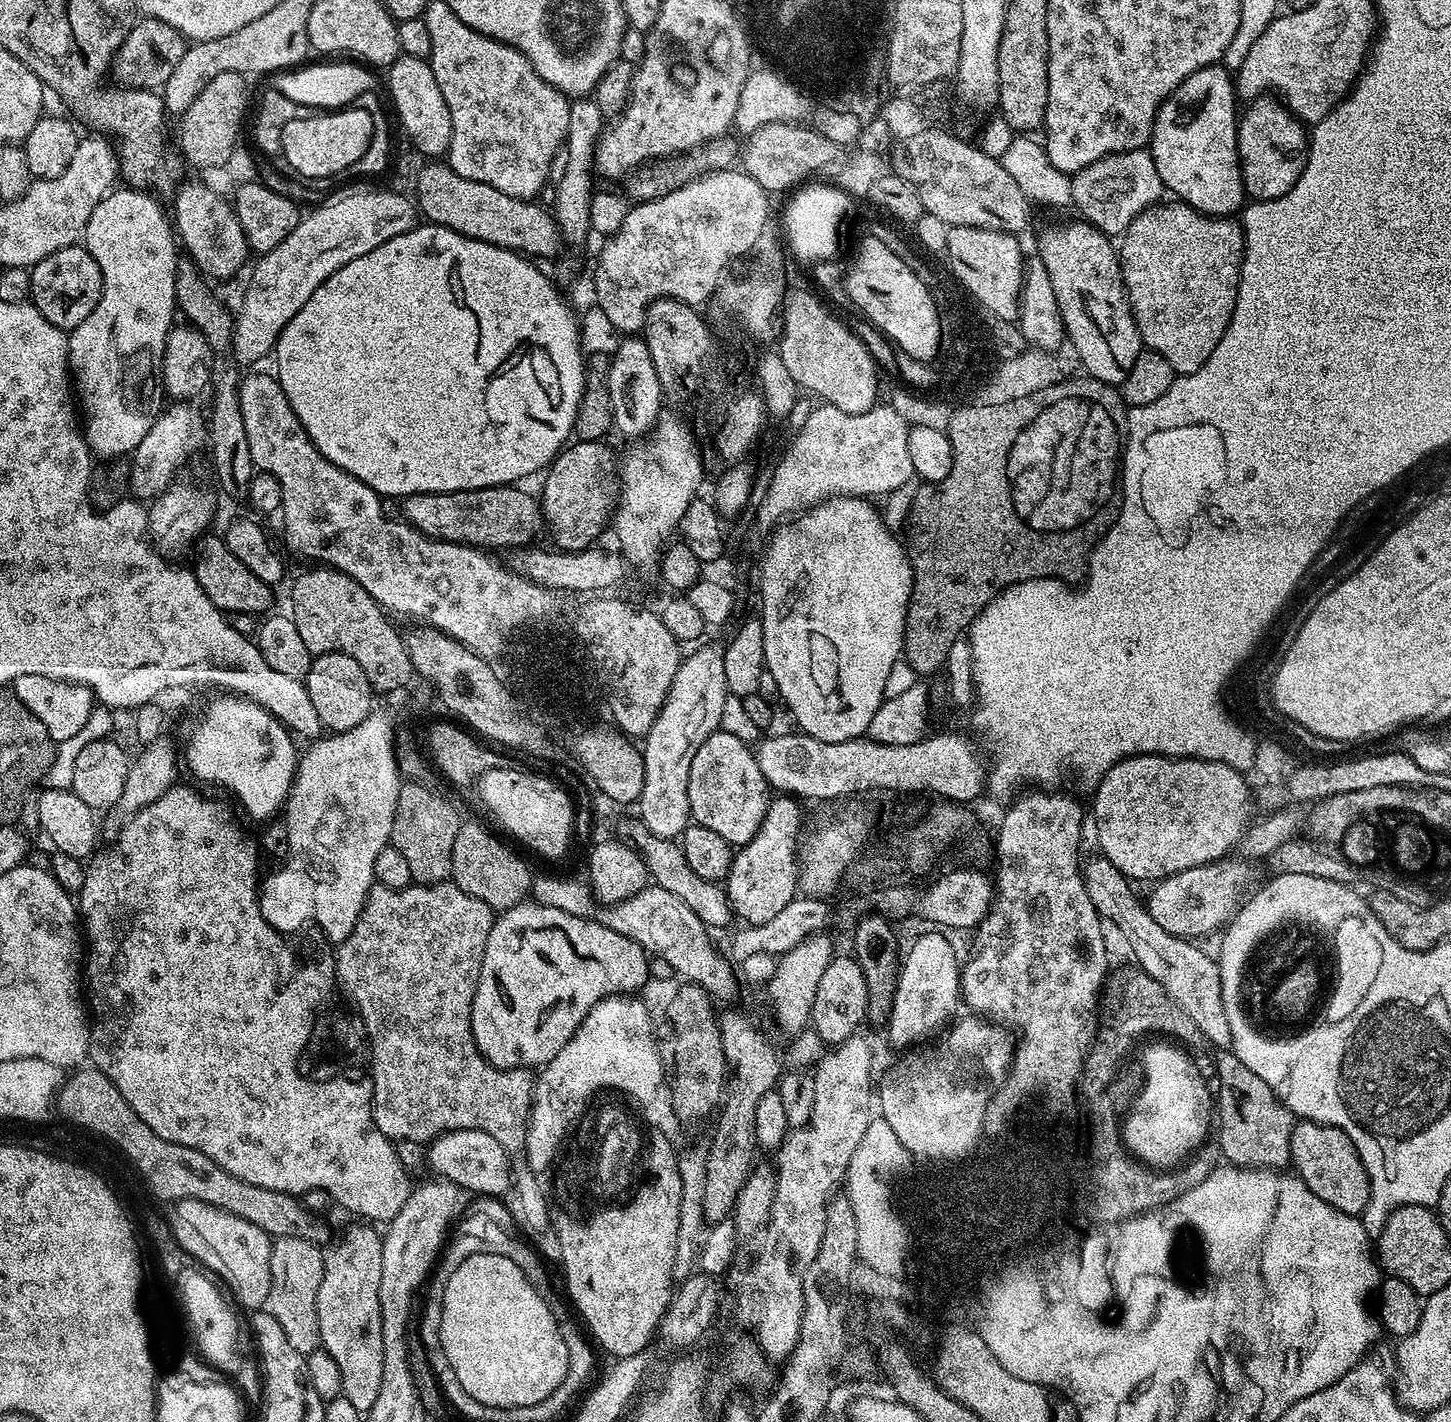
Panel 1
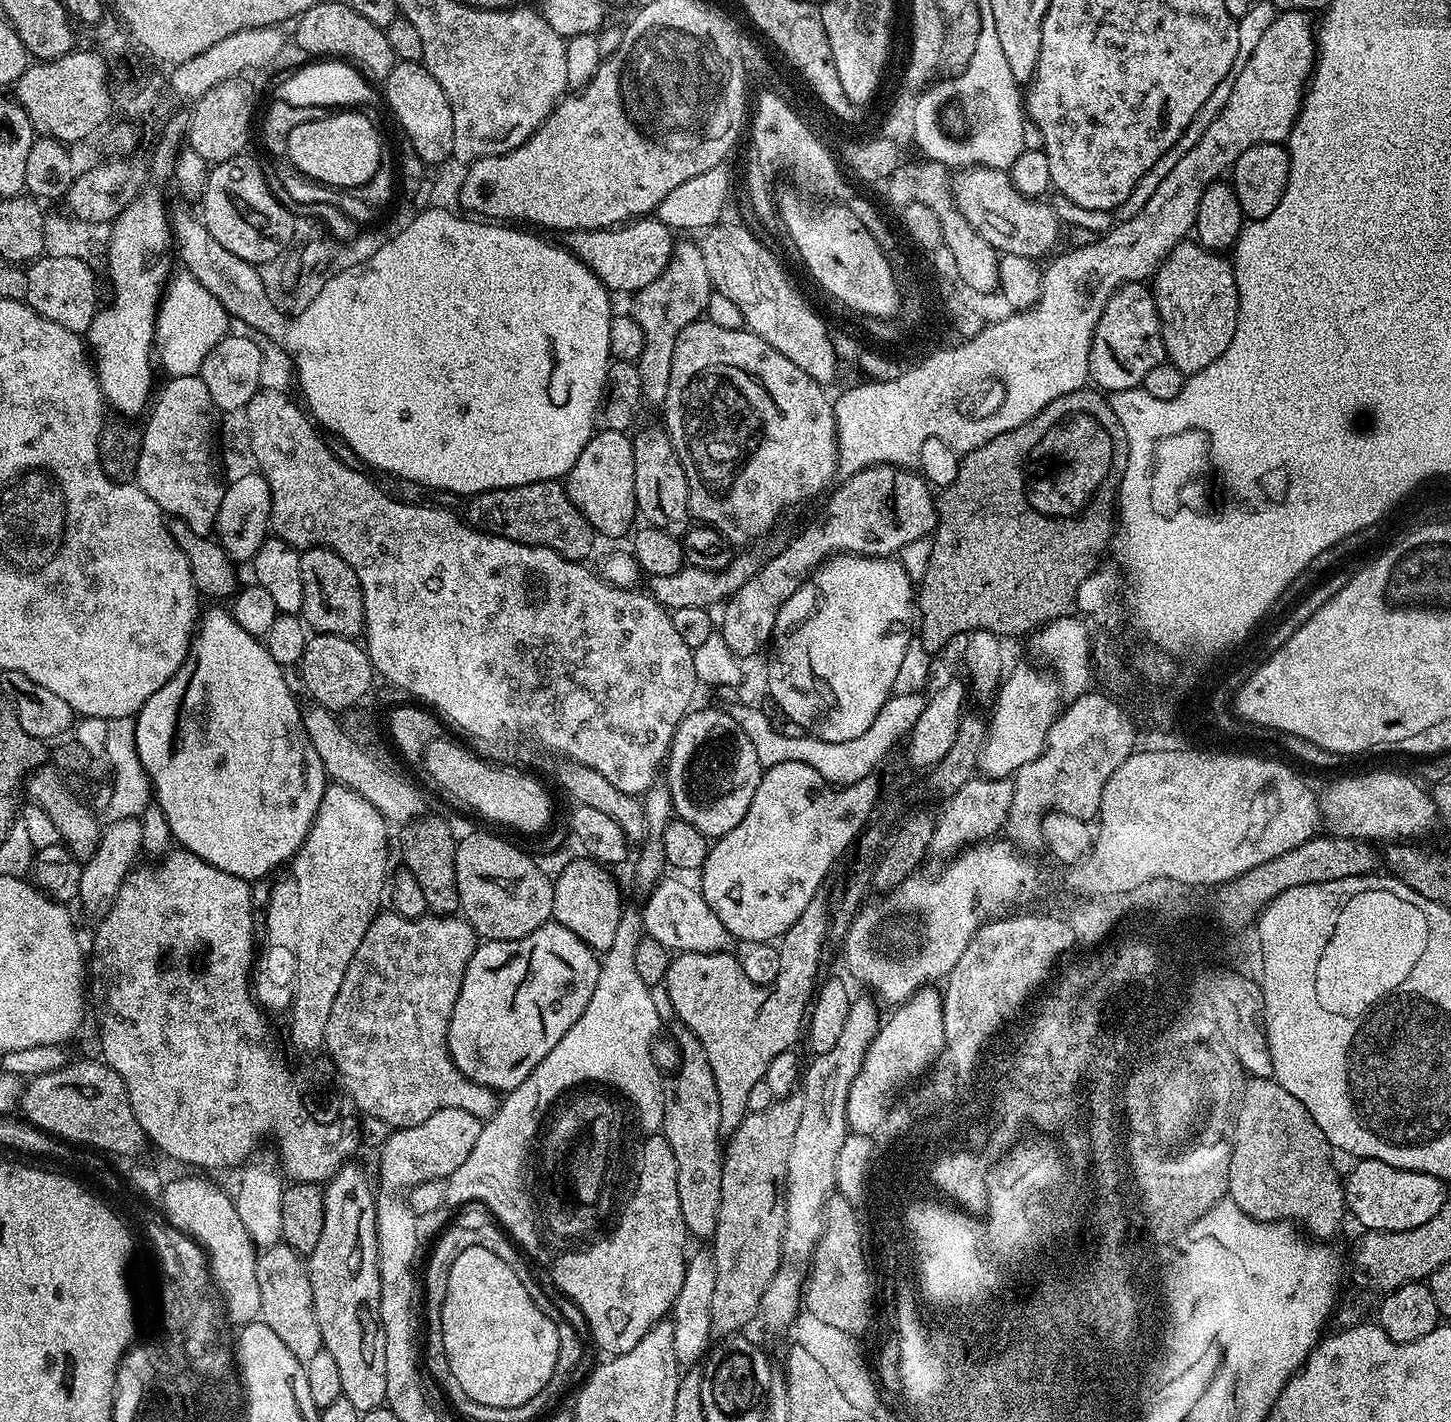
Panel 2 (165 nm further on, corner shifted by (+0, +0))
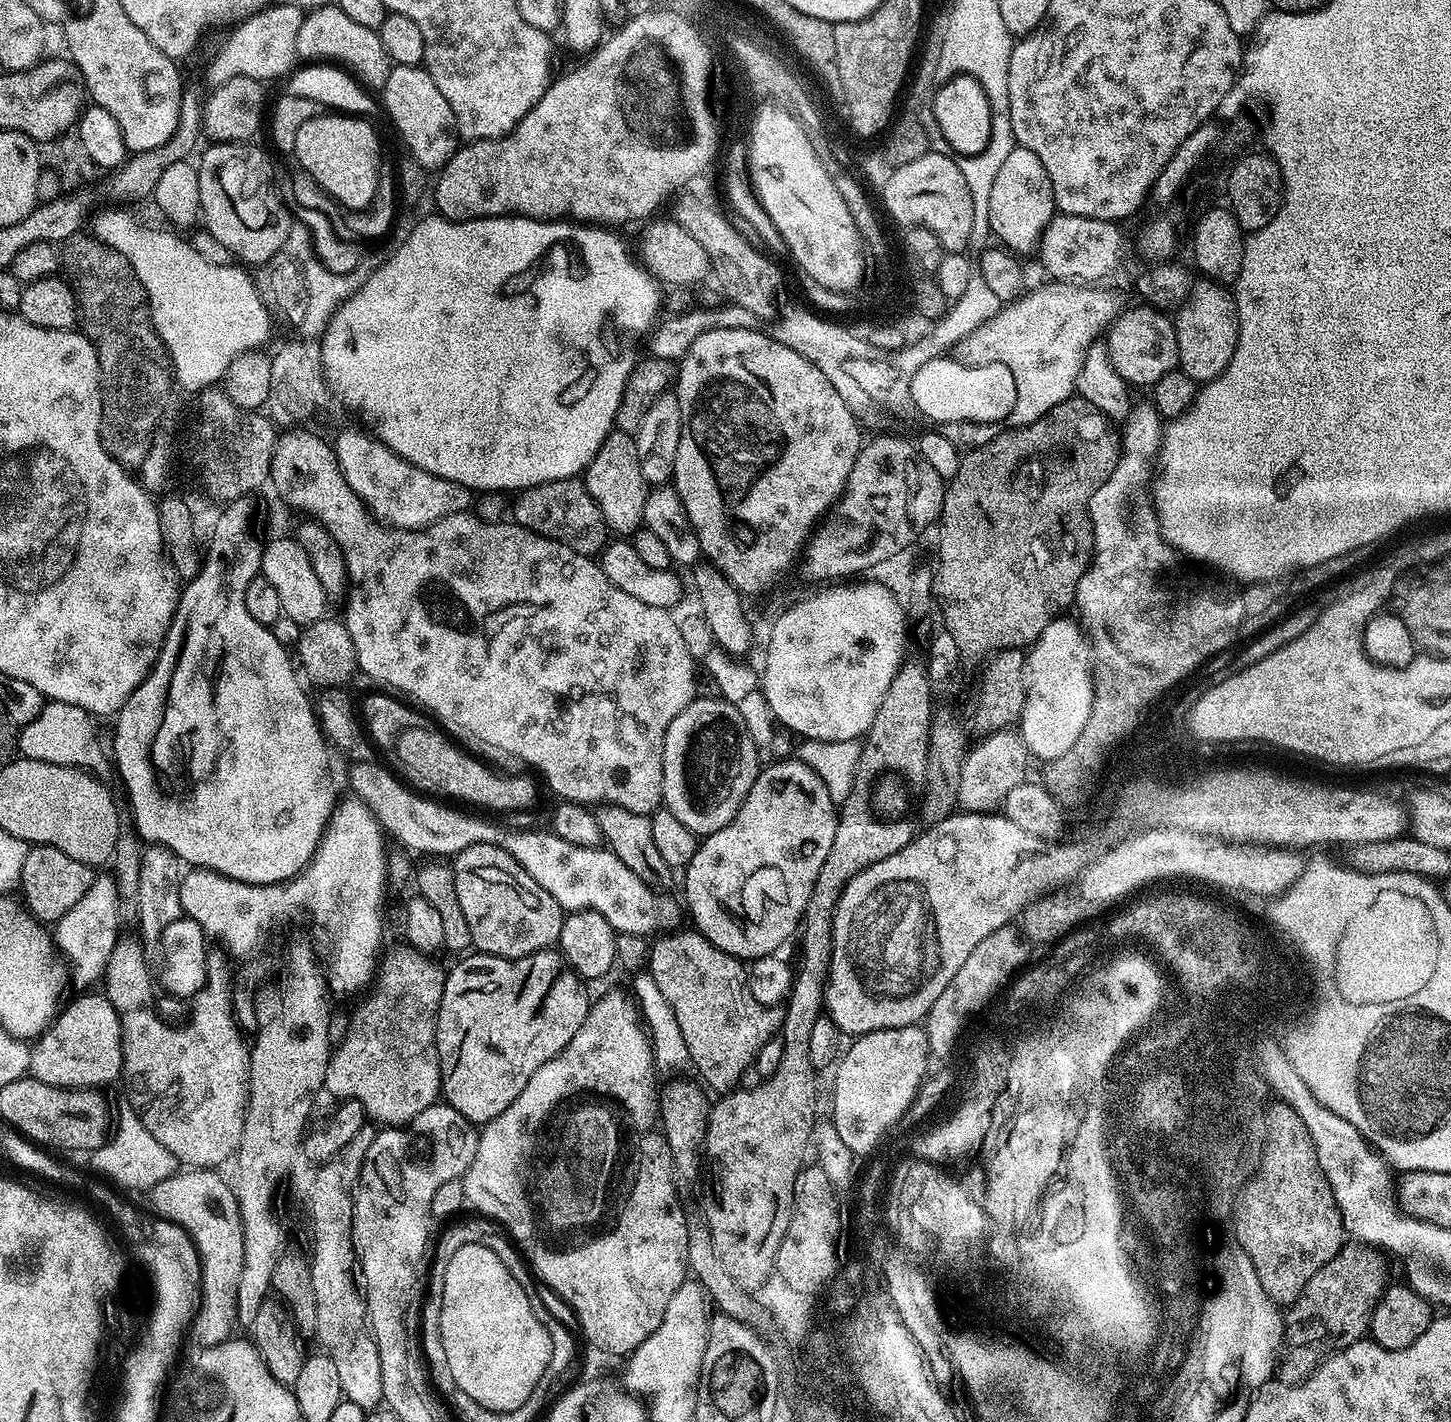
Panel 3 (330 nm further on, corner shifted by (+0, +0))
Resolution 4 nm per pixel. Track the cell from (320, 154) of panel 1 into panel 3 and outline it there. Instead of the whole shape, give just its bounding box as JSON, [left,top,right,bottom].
[294,114,382,210]

